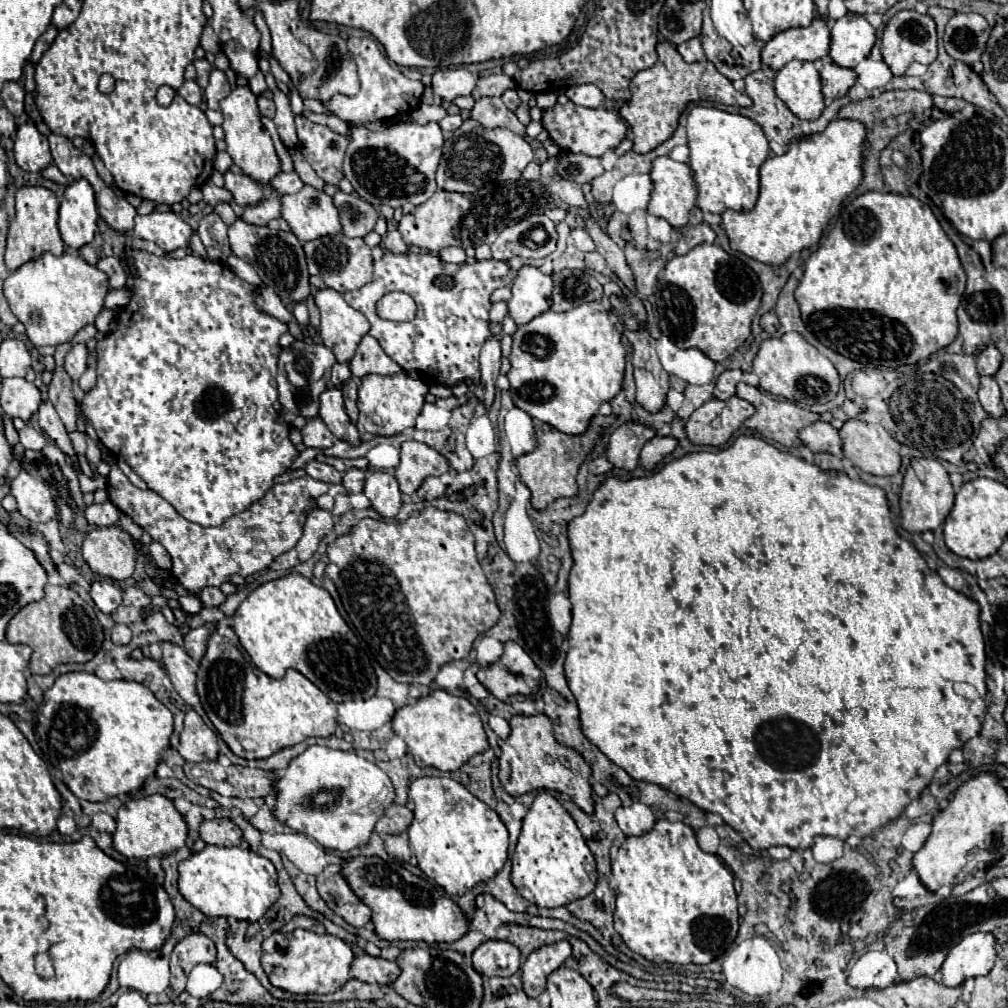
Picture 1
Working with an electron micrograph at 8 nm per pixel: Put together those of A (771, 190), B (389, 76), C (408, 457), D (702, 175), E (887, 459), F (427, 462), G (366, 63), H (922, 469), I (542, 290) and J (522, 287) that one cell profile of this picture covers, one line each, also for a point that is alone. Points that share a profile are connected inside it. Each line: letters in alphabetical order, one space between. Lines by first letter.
A
B G
C F
D
E
H
I J

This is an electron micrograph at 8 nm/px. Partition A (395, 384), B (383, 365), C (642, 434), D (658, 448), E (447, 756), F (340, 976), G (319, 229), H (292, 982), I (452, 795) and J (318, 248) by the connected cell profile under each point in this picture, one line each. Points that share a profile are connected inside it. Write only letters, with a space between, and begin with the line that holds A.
A
B
C
D
E
F H
G
I
J

